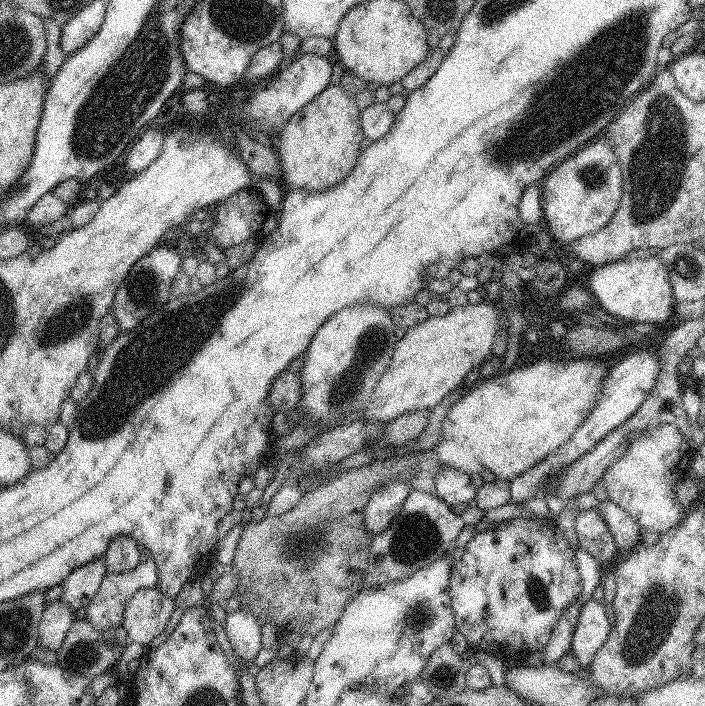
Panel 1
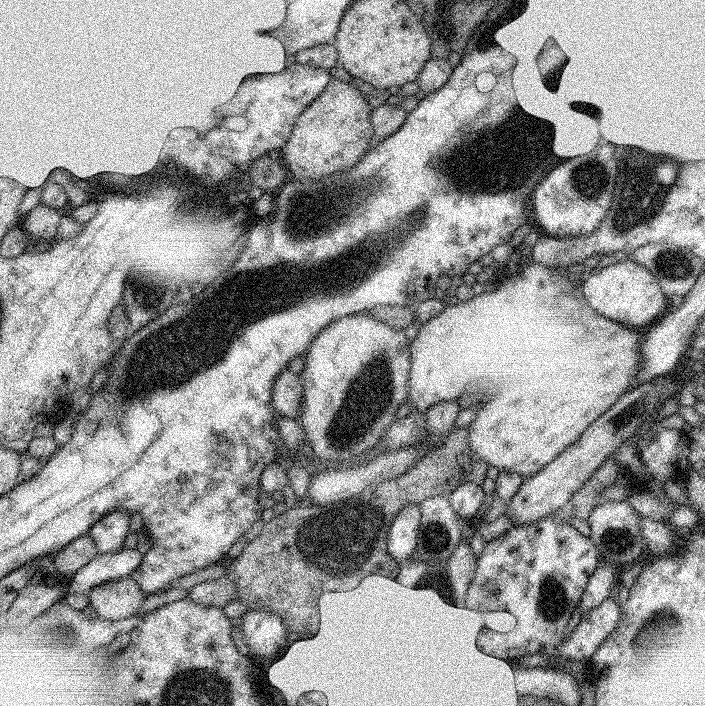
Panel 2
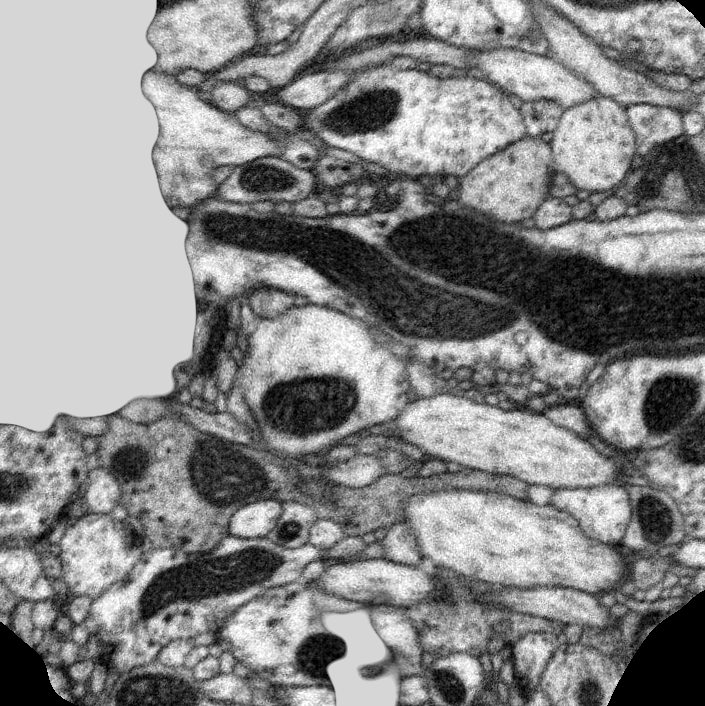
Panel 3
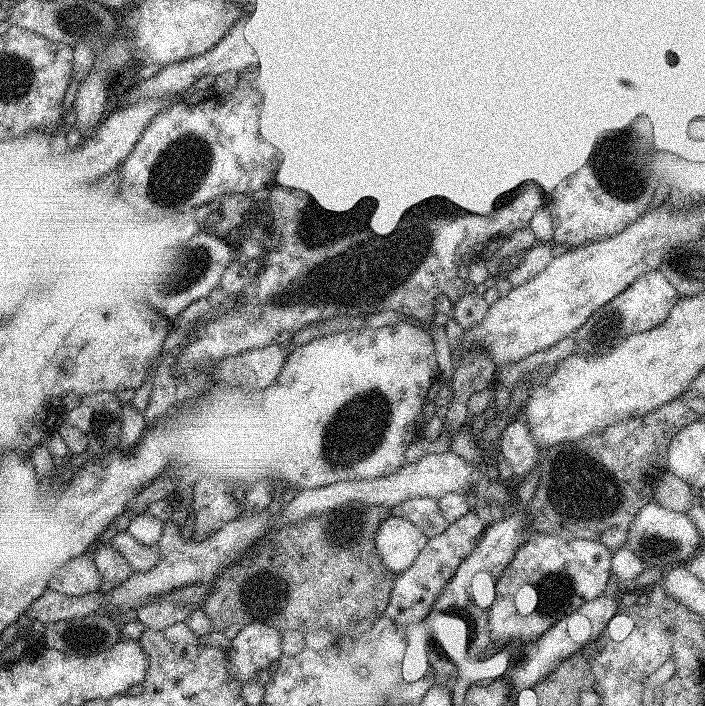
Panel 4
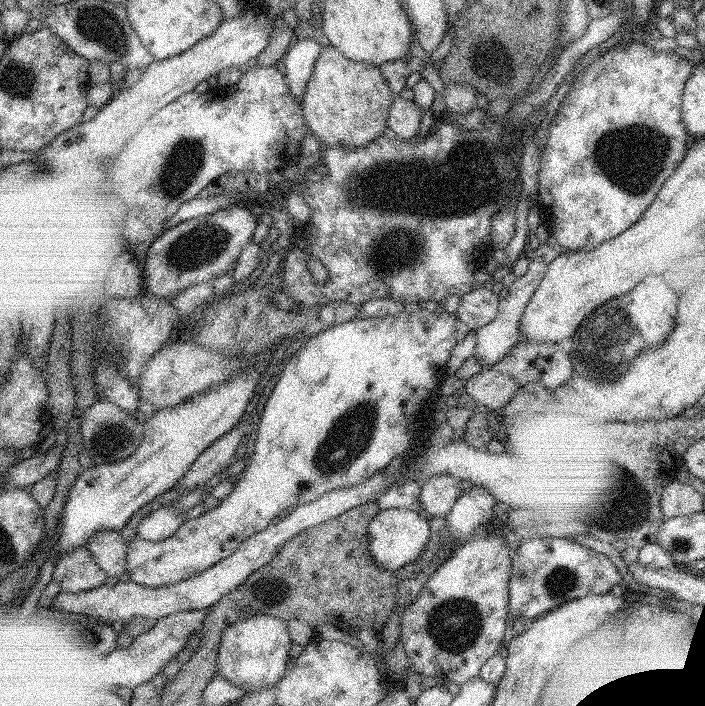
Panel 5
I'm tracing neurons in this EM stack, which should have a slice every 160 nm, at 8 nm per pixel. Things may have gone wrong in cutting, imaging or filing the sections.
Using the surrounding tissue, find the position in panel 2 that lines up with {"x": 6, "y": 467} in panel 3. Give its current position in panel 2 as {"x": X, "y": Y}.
{"x": 164, "y": 691}

